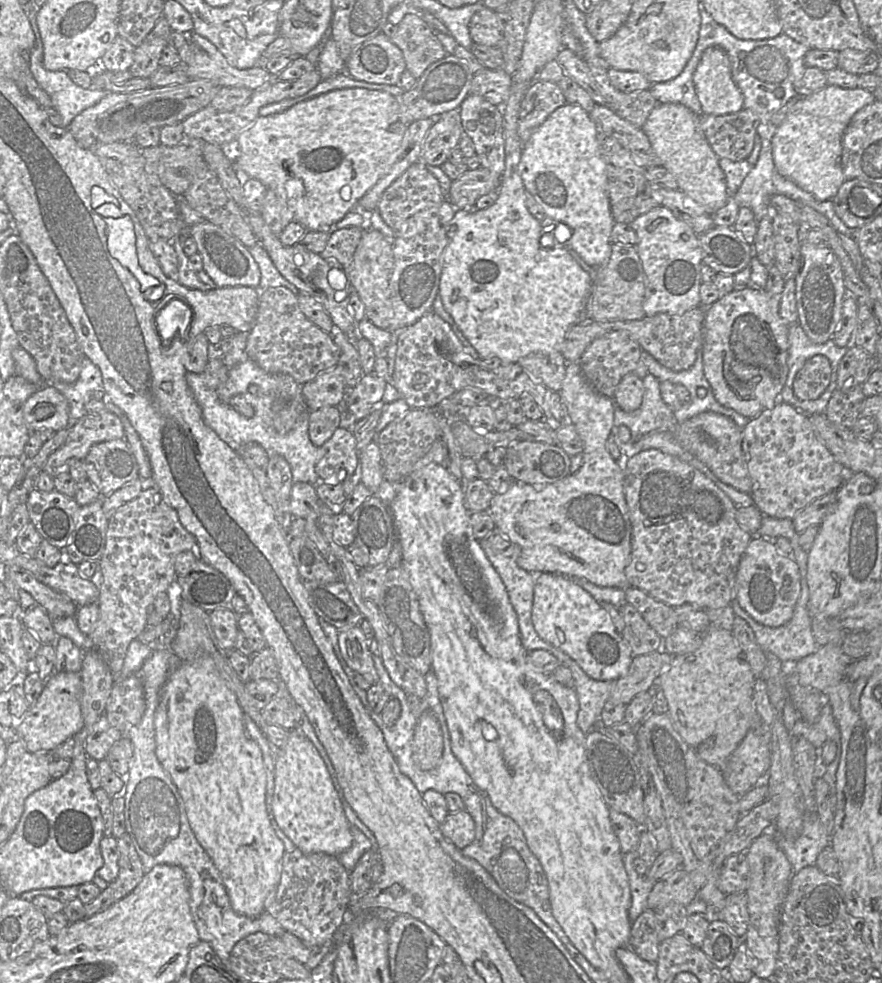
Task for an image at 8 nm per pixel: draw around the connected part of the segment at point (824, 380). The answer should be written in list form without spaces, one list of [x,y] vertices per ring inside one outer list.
[[[817,354],[809,358],[795,376],[795,395],[802,400],[817,399],[828,387],[831,372],[831,364],[827,357]]]

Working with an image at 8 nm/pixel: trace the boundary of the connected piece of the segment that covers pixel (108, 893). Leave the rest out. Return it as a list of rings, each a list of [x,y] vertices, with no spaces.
[[[125,832],[117,839],[119,850],[117,878],[97,898],[85,905],[85,918],[100,913],[131,893],[145,875],[142,861],[130,836]]]

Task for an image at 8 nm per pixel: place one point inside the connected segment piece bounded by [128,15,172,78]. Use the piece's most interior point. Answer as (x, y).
(146, 58)

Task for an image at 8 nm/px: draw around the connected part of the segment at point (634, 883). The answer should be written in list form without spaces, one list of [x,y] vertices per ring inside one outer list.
[[[630,851],[623,855],[623,864],[626,870],[631,892],[631,905],[629,908],[629,919],[631,923],[647,909],[647,898],[658,880],[653,880],[647,875],[639,875],[634,867],[633,861],[638,857],[636,851]]]

